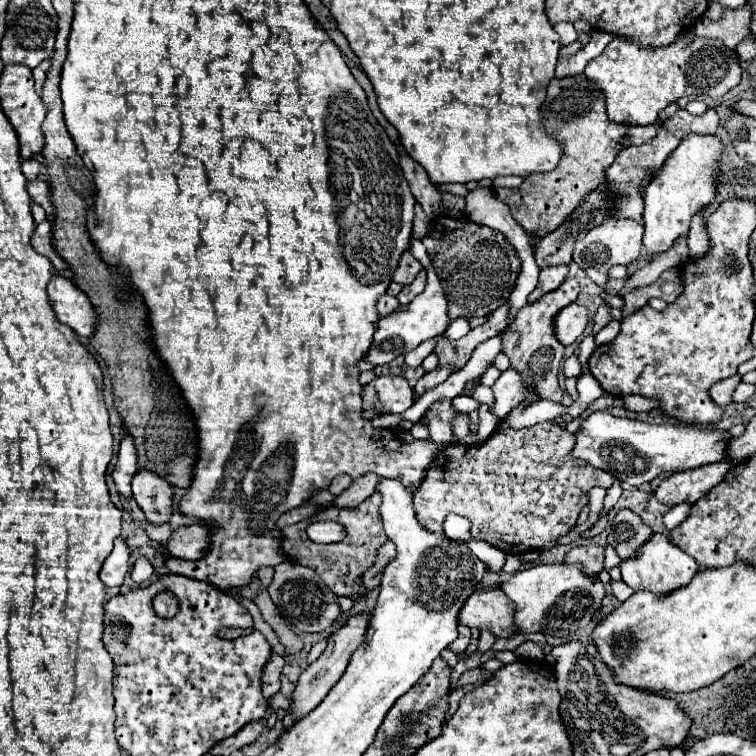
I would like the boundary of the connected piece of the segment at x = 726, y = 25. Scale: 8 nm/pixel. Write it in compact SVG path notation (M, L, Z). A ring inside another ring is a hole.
M749 3L741 11L723 11L721 21L709 21L707 17L701 17L695 25L693 31L697 37L703 39L721 39L729 49L735 49L739 41L747 37L747 21L751 17L751 7Z

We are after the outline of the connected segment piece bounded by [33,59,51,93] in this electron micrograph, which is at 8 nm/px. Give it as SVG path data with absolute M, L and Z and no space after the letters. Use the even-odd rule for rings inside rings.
M41 61L35 69L33 69L33 77L35 77L35 91L37 93L41 93L41 89L43 89L43 83L45 83L45 73L47 73L47 69L51 67L51 61Z

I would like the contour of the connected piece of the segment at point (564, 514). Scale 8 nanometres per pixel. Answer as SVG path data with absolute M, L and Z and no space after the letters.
M507 417L501 419L499 427L493 431L493 435L479 443L479 445L461 445L461 443L449 443L445 445L433 459L433 465L429 465L425 481L413 495L415 513L419 523L433 531L435 535L445 535L443 521L449 513L457 513L471 523L471 537L485 541L509 555L523 555L529 549L553 549L557 545L557 539L567 535L581 513L581 509L587 505L587 495L593 487L611 487L613 475L605 471L587 469L589 465L585 461L573 461L569 459L569 453L573 449L573 435L557 425L555 421L543 421L531 427L513 429L507 423Z

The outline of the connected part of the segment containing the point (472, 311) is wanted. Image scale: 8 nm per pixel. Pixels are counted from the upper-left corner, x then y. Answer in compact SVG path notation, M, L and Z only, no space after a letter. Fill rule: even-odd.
M441 215L433 221L429 235L425 235L421 241L427 247L435 273L441 279L451 321L457 317L471 319L491 315L497 307L507 303L521 269L521 261L503 233L485 225L477 225L467 217L455 219Z

